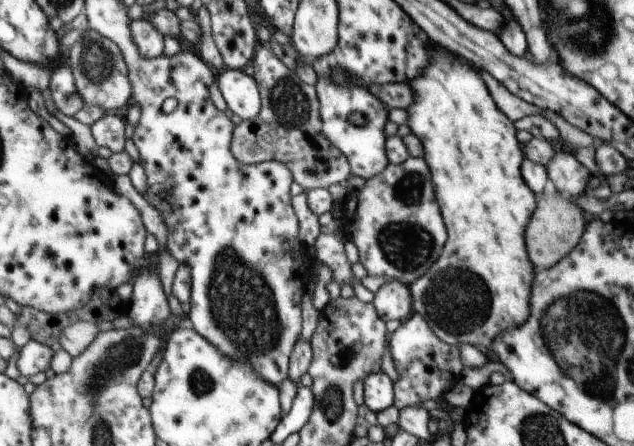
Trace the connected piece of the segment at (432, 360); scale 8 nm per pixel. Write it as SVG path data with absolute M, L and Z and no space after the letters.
M414 314L406 322L393 332L390 338L390 350L398 380L394 382L397 401L394 406L398 410L408 406L420 406L426 400L440 398L453 383L461 381L462 370L461 356L458 356L458 348L450 346L429 326L422 315Z

